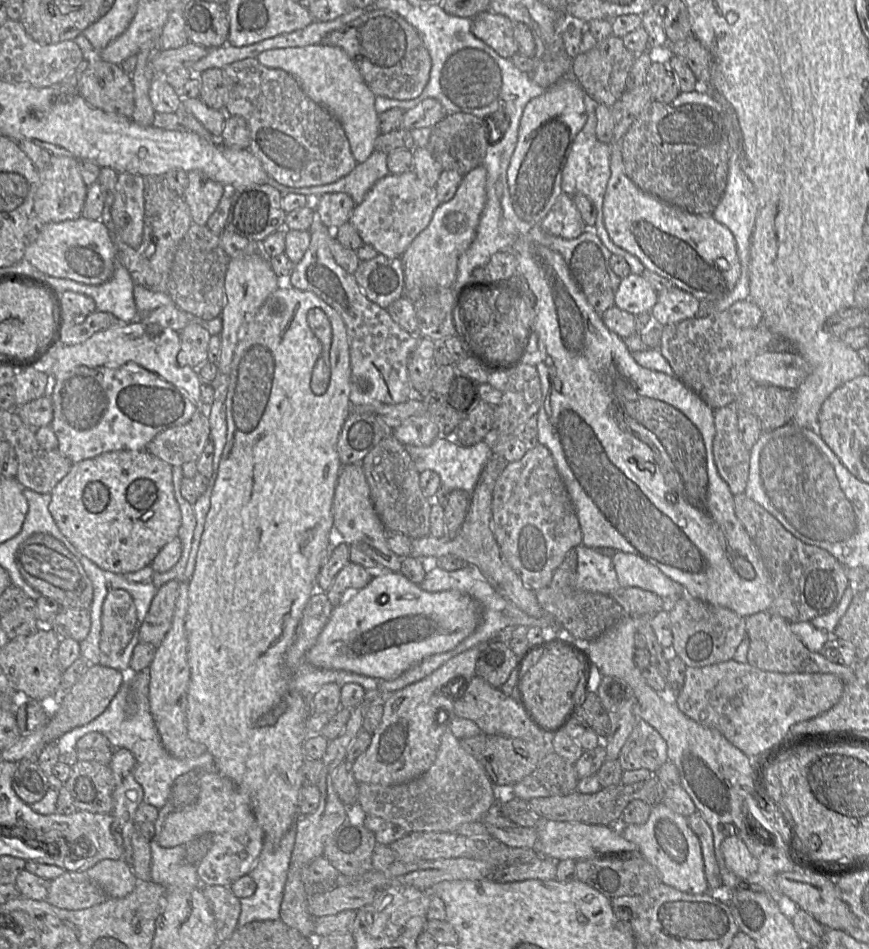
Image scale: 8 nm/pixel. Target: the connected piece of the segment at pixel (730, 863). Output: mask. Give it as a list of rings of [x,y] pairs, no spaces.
[[[737,835],[728,836],[723,840],[721,853],[726,867],[740,879],[747,878],[757,870],[757,859]]]

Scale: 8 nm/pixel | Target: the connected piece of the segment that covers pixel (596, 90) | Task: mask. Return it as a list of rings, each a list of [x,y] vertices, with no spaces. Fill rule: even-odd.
[[[610,35],[598,41],[591,50],[580,53],[572,59],[571,73],[584,91],[598,104],[612,106],[626,90],[626,81],[633,66],[635,55],[624,45],[622,38]]]

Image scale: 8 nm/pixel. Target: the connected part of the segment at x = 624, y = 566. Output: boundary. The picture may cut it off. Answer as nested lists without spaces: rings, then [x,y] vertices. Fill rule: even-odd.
[[[615,552],[612,563],[621,587],[636,587],[660,597],[686,596],[686,589],[670,579],[659,568],[627,552]]]

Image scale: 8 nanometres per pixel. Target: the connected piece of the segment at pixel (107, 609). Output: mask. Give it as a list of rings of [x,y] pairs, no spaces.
[[[120,589],[109,591],[102,605],[100,650],[106,655],[121,653],[133,637],[136,622],[131,595]]]

